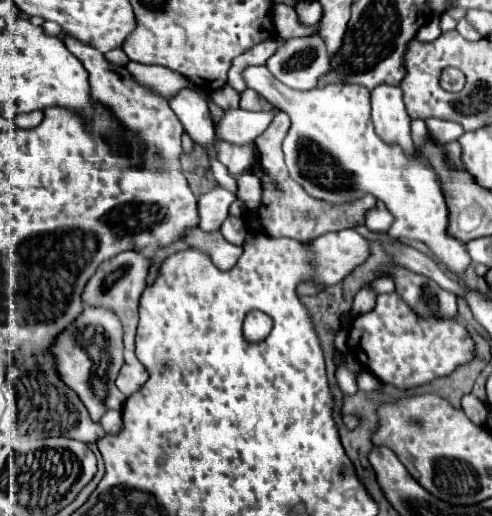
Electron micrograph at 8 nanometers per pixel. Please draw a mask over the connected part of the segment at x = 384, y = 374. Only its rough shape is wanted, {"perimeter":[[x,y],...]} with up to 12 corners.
{"perimeter":[[397,292],[349,329],[351,353],[399,390],[475,358],[457,318]]}

